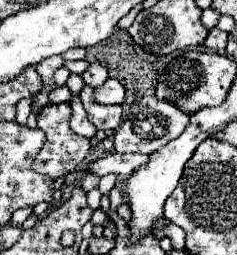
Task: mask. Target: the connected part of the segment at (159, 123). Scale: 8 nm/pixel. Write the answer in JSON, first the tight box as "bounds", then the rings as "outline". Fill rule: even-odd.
{"bounds":[113,96,193,154],"outline":[[[143,96],[139,100],[135,100],[121,126],[115,130],[115,136],[113,136],[113,146],[115,146],[115,152],[139,152],[139,154],[153,154],[157,152],[161,146],[165,146],[167,142],[171,142],[173,138],[177,138],[185,126],[189,124],[193,114],[185,114],[185,110],[179,110],[173,102],[169,100],[157,100],[155,96]]]}

